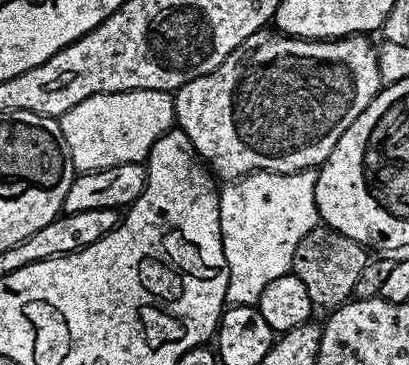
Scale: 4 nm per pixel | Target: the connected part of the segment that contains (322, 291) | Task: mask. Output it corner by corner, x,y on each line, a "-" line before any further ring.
319,226
300,238
300,246
296,246
292,274
300,278
300,282
304,282
308,298
313,304
319,309
333,310
354,296
356,281
367,262
368,252
363,244
336,230

